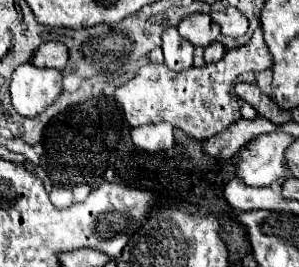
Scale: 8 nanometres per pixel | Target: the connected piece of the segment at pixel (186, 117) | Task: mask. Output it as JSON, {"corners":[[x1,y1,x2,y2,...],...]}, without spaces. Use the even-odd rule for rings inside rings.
{"corners":[[257,29,247,45,227,51,221,61,205,67,191,67,187,71,173,73,167,65,149,63,141,67,129,83,117,87,115,99,131,127,167,121,175,129,181,129,191,137,207,139,227,129,233,121,241,119,239,103,235,103,235,97,231,95,233,81,241,73,259,71,267,67,271,67,271,55,263,41,261,29]]}

